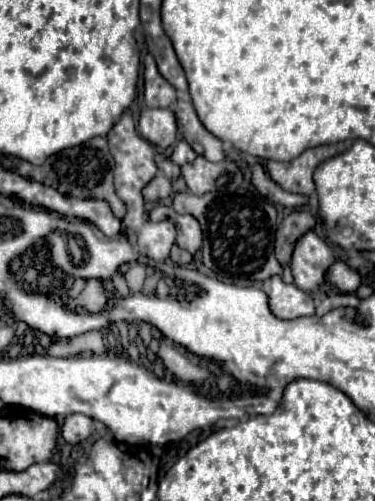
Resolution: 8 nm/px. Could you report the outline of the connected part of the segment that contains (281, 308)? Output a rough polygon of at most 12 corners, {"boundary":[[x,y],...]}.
{"boundary":[[281,276],[269,278],[271,312],[277,318],[315,314],[311,294]]}

